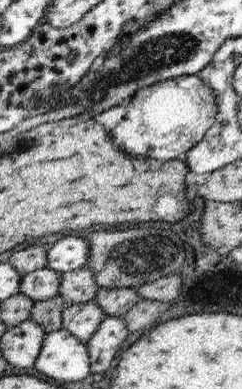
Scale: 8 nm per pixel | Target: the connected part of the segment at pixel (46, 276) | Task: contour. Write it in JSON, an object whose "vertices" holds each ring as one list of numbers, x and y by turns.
{"vertices":[[47,267,36,269,27,275,21,276,18,293,30,297,34,302,57,296,59,275,59,272,55,272]]}

